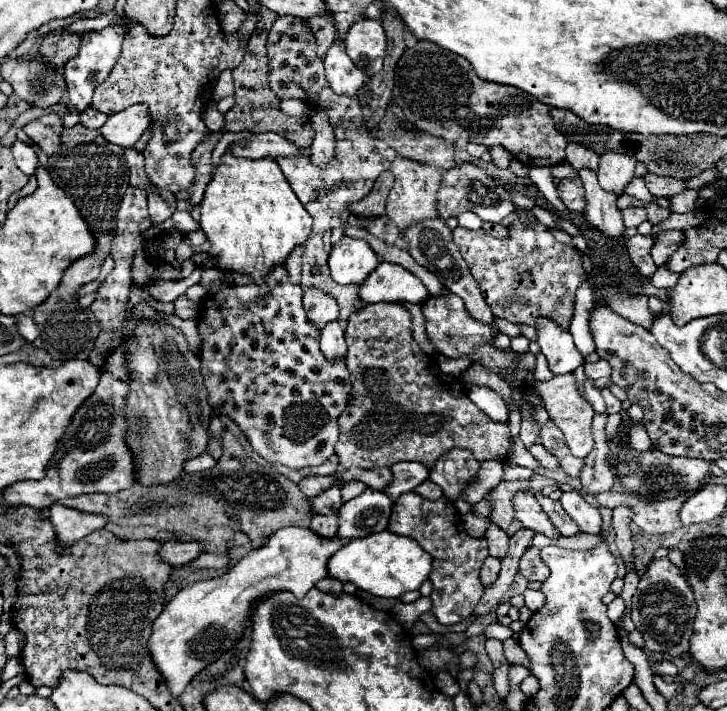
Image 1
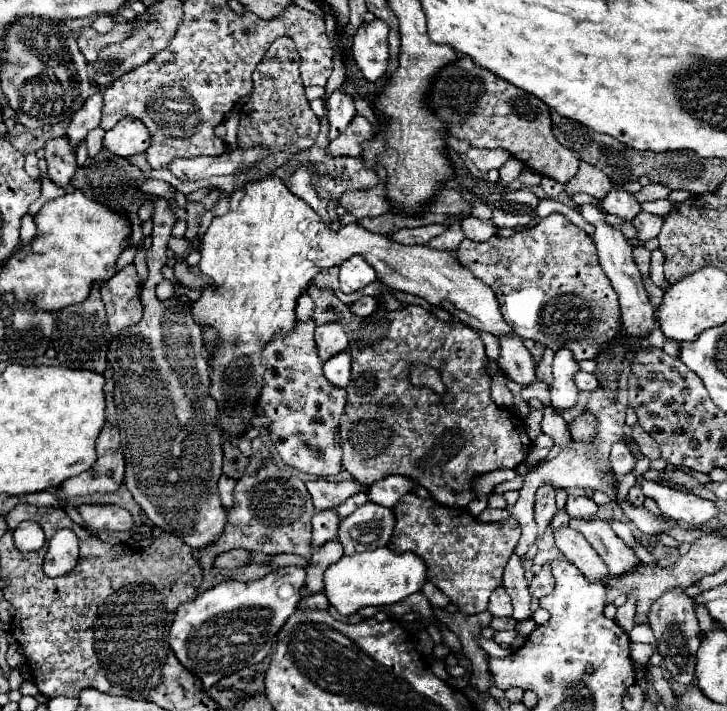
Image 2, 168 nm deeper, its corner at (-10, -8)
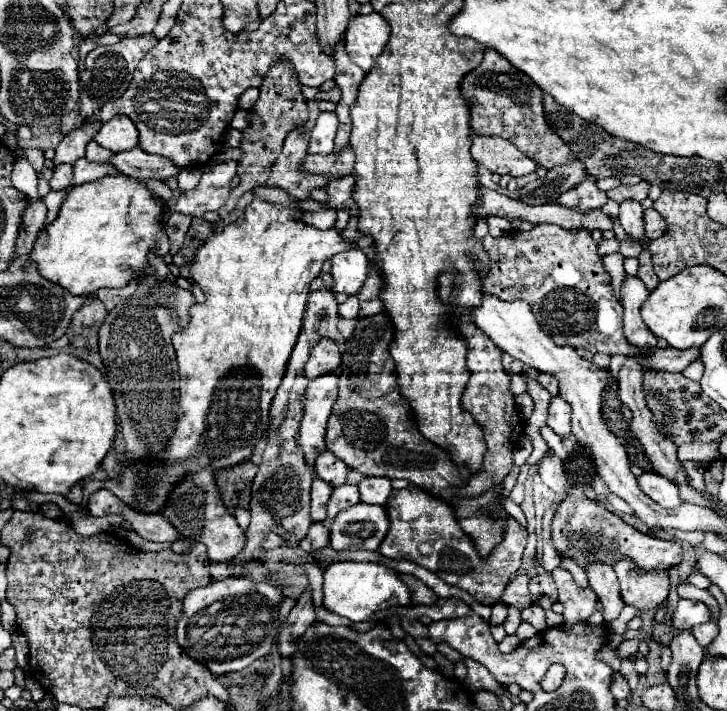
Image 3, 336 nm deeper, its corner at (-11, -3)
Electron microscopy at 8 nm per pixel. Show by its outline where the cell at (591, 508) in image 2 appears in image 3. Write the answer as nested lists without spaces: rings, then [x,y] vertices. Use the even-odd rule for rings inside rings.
[[[546,453],[540,461],[538,461],[538,471],[542,481],[556,493],[560,495],[568,495],[572,491],[572,481],[568,479],[568,473],[564,471],[564,463],[554,455],[554,453]]]

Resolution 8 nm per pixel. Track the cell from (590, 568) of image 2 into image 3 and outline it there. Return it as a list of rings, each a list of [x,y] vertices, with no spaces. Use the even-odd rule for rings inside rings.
[[[590,565],[586,567],[586,573],[588,573],[590,587],[594,589],[598,601],[602,603],[604,621],[608,623],[614,621],[624,607],[614,569],[610,565]]]

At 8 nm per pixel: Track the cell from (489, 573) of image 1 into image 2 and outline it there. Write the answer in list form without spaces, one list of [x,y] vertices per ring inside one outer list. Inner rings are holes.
[[[503,586],[493,590],[493,594],[489,598],[489,612],[493,616],[511,616],[511,598],[507,596]]]

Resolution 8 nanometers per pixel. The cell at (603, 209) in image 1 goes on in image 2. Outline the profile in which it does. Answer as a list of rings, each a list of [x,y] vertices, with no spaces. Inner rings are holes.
[[[583,204],[581,208],[581,216],[591,224],[595,226],[595,234],[593,234],[593,242],[597,246],[597,256],[599,256],[599,264],[603,266],[607,278],[611,280],[611,286],[613,290],[617,292],[619,296],[619,304],[621,304],[621,320],[623,320],[623,326],[627,330],[629,336],[643,336],[643,334],[649,334],[653,330],[653,324],[655,324],[655,310],[649,302],[649,296],[645,292],[645,286],[643,286],[643,280],[641,280],[641,272],[633,260],[633,244],[623,236],[621,230],[617,230],[615,226],[607,224],[605,216],[607,212],[595,204]]]

